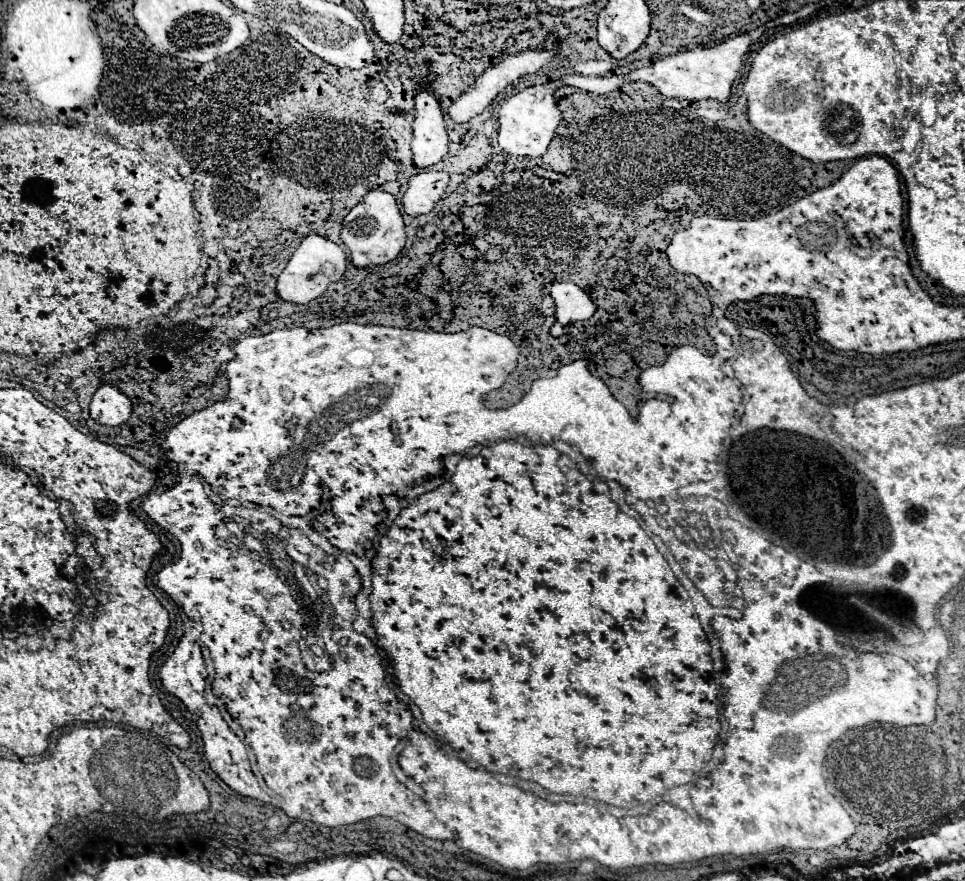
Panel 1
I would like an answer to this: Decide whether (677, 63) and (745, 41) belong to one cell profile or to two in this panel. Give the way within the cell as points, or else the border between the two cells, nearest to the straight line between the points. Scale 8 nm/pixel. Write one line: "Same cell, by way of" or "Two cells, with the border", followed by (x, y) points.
Same cell, by way of (711, 56)

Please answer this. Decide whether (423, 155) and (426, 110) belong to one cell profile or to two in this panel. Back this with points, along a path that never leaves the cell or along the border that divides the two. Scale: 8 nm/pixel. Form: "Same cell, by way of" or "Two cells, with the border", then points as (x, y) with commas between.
Same cell, by way of (421, 152)

